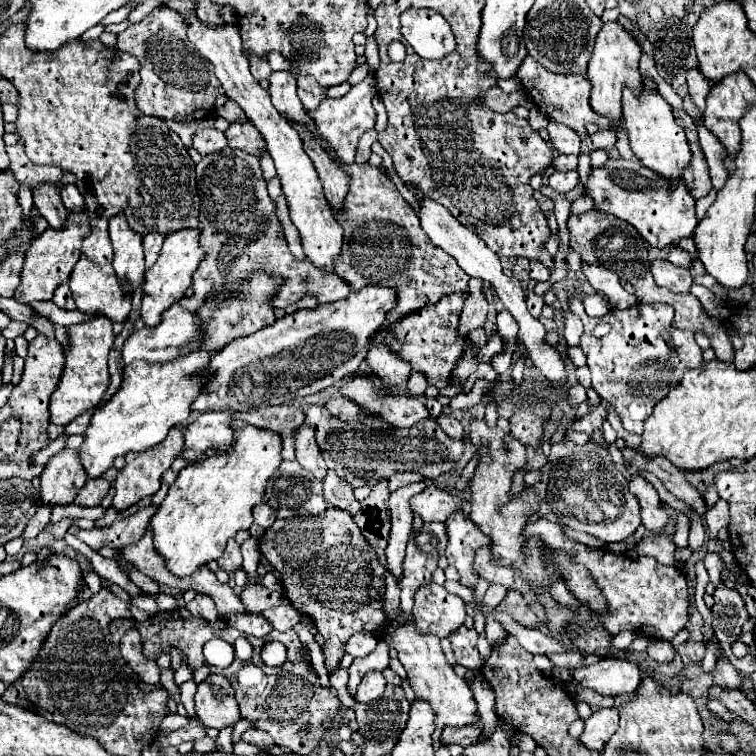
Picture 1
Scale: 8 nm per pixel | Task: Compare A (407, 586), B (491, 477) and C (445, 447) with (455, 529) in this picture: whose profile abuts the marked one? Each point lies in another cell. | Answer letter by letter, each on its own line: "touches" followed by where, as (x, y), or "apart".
A: touches (447, 538)
B: touches (481, 530)
C: apart

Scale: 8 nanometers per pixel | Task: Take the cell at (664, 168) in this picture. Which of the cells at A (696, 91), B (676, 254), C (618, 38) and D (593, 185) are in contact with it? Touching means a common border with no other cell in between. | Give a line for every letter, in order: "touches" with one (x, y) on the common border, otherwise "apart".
A: apart
B: apart
C: touches (621, 97)
D: touches (657, 172)

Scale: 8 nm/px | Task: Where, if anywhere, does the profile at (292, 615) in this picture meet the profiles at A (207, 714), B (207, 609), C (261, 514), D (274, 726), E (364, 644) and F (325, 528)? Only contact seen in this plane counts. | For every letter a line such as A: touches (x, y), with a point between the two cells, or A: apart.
A: apart
B: apart
C: apart
D: touches (282, 631)
E: apart
F: touches (297, 610)

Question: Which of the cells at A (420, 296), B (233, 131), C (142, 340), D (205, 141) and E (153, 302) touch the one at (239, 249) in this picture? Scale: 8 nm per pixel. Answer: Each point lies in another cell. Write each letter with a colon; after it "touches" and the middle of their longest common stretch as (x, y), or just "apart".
A: touches (344, 279)
B: touches (243, 151)
C: touches (185, 308)
D: touches (214, 151)
E: touches (203, 256)

